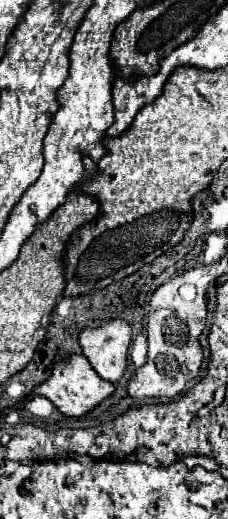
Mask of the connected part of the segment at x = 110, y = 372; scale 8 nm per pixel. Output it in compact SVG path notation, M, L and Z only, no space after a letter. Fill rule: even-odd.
M116 318L108 320L100 328L84 328L80 332L80 346L98 376L116 384L128 368L128 348L132 336L128 322Z

